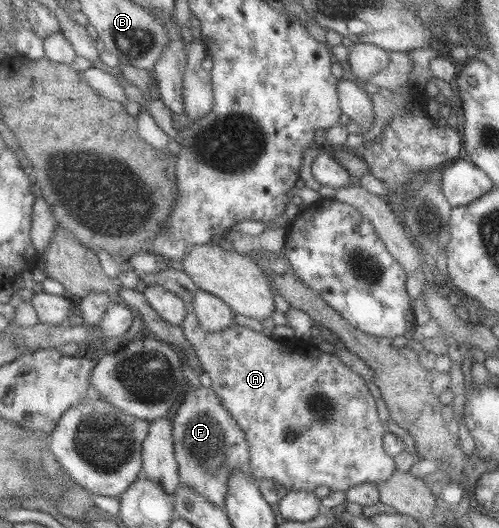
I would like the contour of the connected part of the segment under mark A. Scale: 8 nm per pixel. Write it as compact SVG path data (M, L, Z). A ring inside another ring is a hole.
M165 268L156 272L155 279L145 275L147 283L163 284L187 304L188 314L182 326L186 338L195 348L201 367L212 381L211 388L219 395L231 416L247 434L251 448L251 468L257 480L269 479L282 483L289 490L315 491L321 485L331 491L346 492L352 487L378 481L387 481L395 473L395 459L387 454L384 446L385 427L377 411L377 399L371 395L367 382L359 373L341 362L331 353L311 349L289 349L285 341L271 338L265 332L235 323L221 331L207 331L193 309L193 300L200 290L185 271Z

